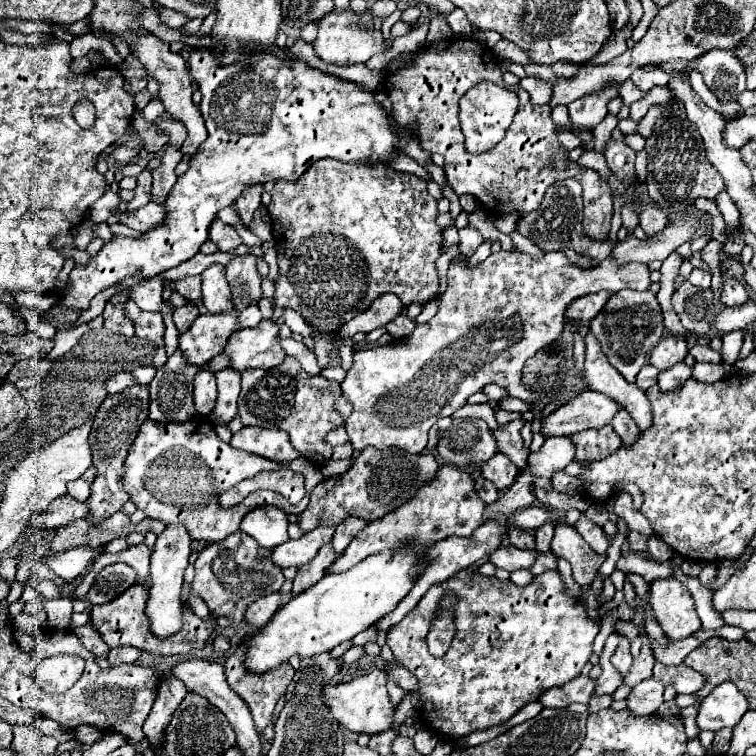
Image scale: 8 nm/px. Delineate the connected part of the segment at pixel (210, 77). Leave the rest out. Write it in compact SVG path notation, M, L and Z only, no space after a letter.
M195 49L189 57L189 69L203 95L201 113L207 121L209 139L205 141L203 149L199 149L199 153L189 161L191 167L183 177L177 179L171 197L167 197L167 221L163 223L163 227L151 229L151 233L145 233L141 239L113 237L99 249L95 257L91 257L87 265L77 263L71 271L73 285L69 293L59 301L59 305L87 309L89 301L99 291L115 285L117 281L129 275L139 273L143 277L153 277L191 259L199 251L201 243L209 239L207 229L215 219L217 211L237 201L237 197L243 193L247 185L277 179L295 181L299 175L303 175L311 161L323 157L331 157L343 163L389 163L397 155L401 155L399 139L415 139L415 131L411 127L399 127L395 117L391 117L383 109L383 105L375 101L373 91L365 89L359 83L345 81L335 75L313 69L303 61L267 55L255 57L255 61L247 61L247 65L219 65L211 49Z

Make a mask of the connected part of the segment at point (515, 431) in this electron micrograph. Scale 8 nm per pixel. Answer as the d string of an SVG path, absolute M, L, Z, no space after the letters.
M515 419L505 425L499 425L497 429L491 429L497 449L501 453L505 453L519 469L523 469L523 465L527 465L527 453L529 453L529 449L523 447L523 439L519 433L525 423L527 423L525 419Z

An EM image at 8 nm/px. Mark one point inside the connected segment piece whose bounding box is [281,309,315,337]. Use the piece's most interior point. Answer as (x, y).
(293, 319)

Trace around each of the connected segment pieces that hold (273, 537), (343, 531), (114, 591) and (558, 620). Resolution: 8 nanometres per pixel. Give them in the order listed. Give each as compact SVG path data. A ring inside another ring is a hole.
M263 505L259 509L249 511L241 521L241 531L251 535L261 547L273 549L285 541L289 541L287 533L287 513L277 507Z
M355 515L347 517L347 519L345 519L343 523L339 523L339 527L335 529L335 535L333 535L333 541L331 541L333 549L335 549L337 553L343 553L343 549L347 549L347 545L351 543L351 539L353 539L365 525L367 525L367 521L361 519L361 517L355 517Z
M125 563L107 565L105 569L101 569L97 573L97 577L87 593L87 601L91 601L93 605L107 603L107 601L119 597L131 585L135 585L135 571L129 565L125 565Z
M461 569L449 581L433 585L427 595L417 603L417 609L409 613L401 623L387 631L387 645L393 655L409 669L421 683L419 697L423 701L423 723L445 737L467 737L475 729L485 729L507 721L523 705L537 701L537 697L555 685L565 685L575 679L593 653L593 639L599 633L601 623L587 615L583 603L567 593L567 587L557 569L537 575L529 585L519 587L511 581L499 581L497 577L485 577L479 571ZM443 591L455 591L459 603L455 605L457 635L451 649L443 657L433 657L427 651L427 627Z

